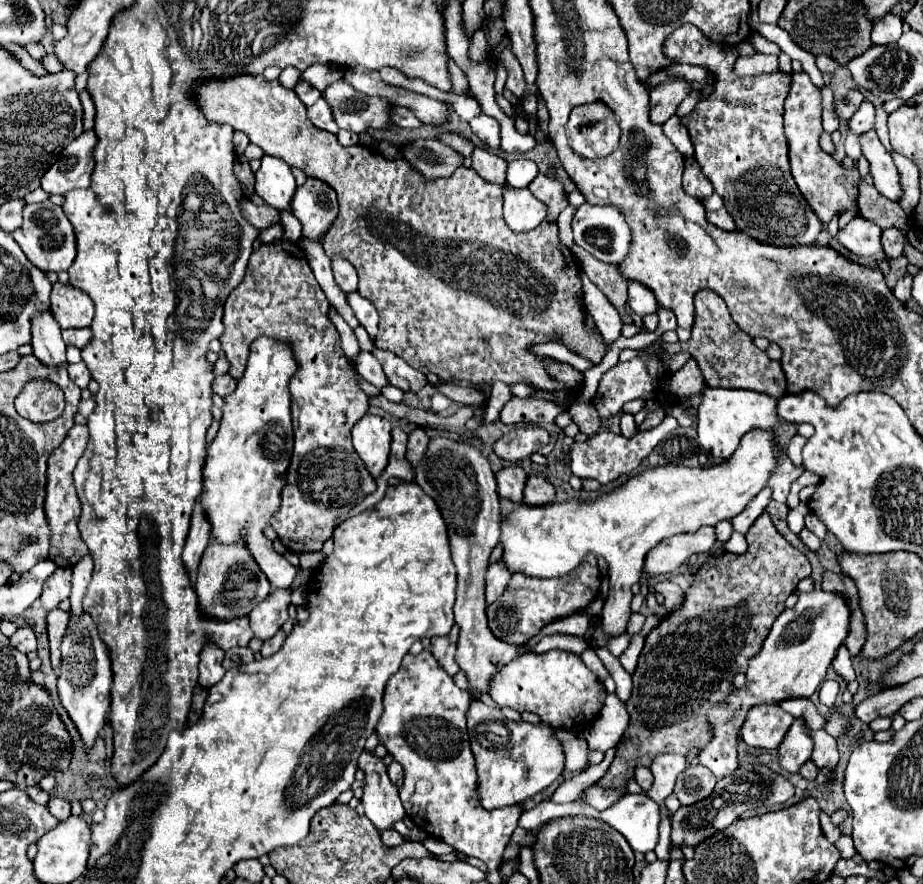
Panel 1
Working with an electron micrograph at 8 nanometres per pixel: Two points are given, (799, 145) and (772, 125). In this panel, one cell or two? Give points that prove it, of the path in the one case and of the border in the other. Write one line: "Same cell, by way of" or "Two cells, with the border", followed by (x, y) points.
Two cells, with the border (791, 75), (788, 96), (786, 96), (786, 101), (784, 102), (783, 115), (785, 135), (789, 146), (790, 168), (800, 192), (822, 222)

